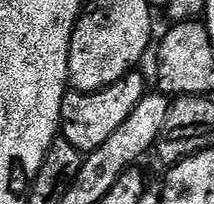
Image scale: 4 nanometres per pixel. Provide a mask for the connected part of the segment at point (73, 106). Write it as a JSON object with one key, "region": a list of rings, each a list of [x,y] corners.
{"region":[[[133,72],[124,78],[119,78],[114,84],[89,94],[65,93],[60,109],[59,133],[70,144],[74,144],[74,148],[82,152],[102,148],[102,144],[110,140],[111,134],[126,121],[126,116],[130,116],[130,112],[134,112],[138,100],[142,100],[142,96],[149,93],[149,90],[147,80],[140,75],[140,72]]]}

